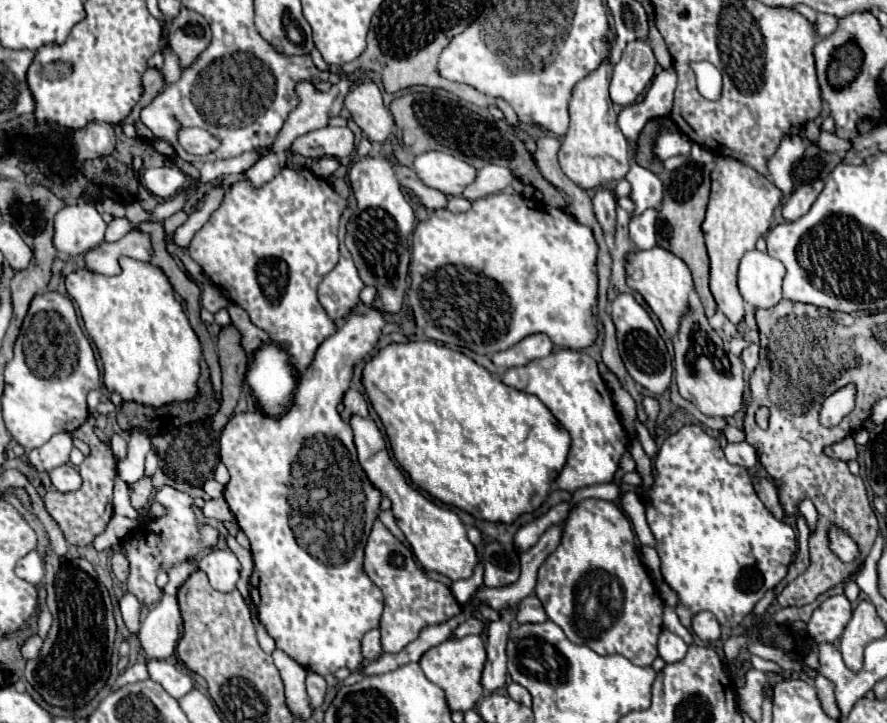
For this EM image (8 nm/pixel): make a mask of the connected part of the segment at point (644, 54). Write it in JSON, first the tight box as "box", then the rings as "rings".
{"box":[610,40,656,106],"rings":[[[644,40],[628,42],[622,60],[614,66],[610,82],[610,98],[618,106],[630,106],[638,94],[652,82],[656,58]]]}

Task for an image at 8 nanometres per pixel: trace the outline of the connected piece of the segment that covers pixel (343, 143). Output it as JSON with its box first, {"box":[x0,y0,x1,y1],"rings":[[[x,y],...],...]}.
{"box":[288,126,354,158],"rings":[[[324,126],[320,130],[296,138],[288,152],[310,158],[322,158],[322,156],[346,158],[352,150],[354,150],[354,134],[350,132],[348,126],[338,126],[338,128]]]}

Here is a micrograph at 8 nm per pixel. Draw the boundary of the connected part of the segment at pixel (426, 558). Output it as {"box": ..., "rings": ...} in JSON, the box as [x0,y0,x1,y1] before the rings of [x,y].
{"box":[348,416,478,582],"rings":[[[352,416],[348,424],[354,434],[358,464],[366,472],[372,486],[376,490],[380,490],[382,496],[390,498],[396,524],[402,530],[402,534],[406,536],[406,540],[410,542],[410,546],[414,548],[414,554],[418,556],[420,564],[426,570],[434,570],[434,572],[450,578],[452,582],[470,578],[470,574],[474,572],[474,566],[478,562],[478,556],[476,556],[476,548],[466,538],[466,528],[464,528],[462,520],[458,518],[458,514],[452,512],[450,508],[442,508],[442,506],[434,504],[432,500],[424,498],[416,488],[412,488],[406,482],[402,472],[390,460],[382,432],[378,430],[378,426],[372,418]]]}

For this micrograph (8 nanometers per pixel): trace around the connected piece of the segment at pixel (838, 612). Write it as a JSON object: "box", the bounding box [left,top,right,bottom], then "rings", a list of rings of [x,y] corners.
{"box":[808,594,852,644],"rings":[[[840,594],[840,596],[830,596],[824,600],[812,614],[808,622],[808,636],[816,640],[818,644],[822,642],[836,642],[848,624],[852,616],[852,604],[850,600]]]}

